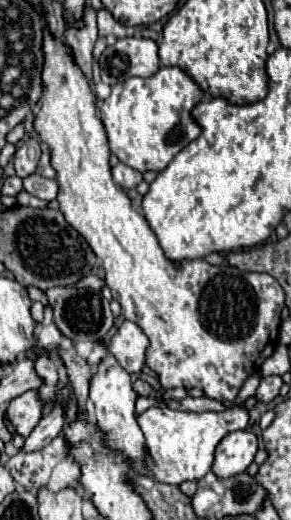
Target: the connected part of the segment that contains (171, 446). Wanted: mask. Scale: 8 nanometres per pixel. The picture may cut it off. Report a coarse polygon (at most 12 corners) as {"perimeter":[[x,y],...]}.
{"perimeter":[[152,406],[138,424],[158,482],[200,480],[248,410]]}

